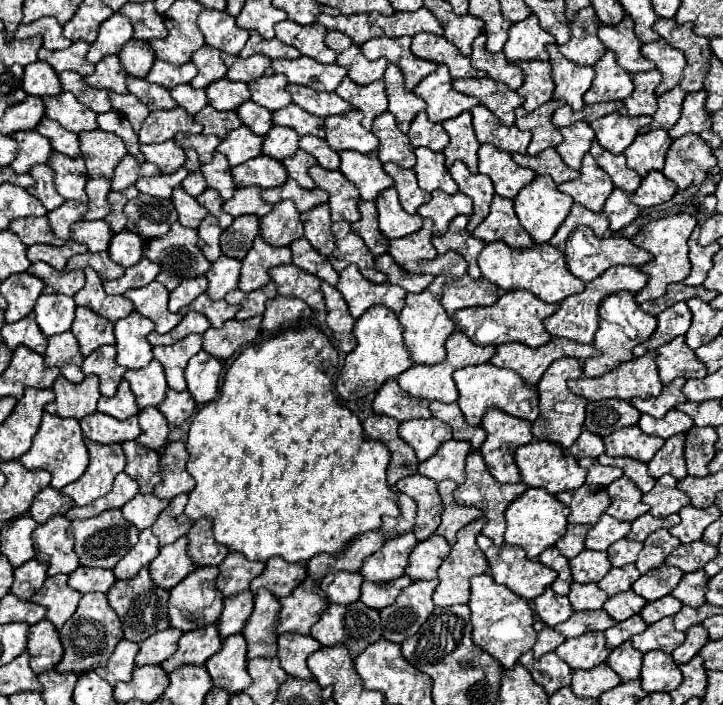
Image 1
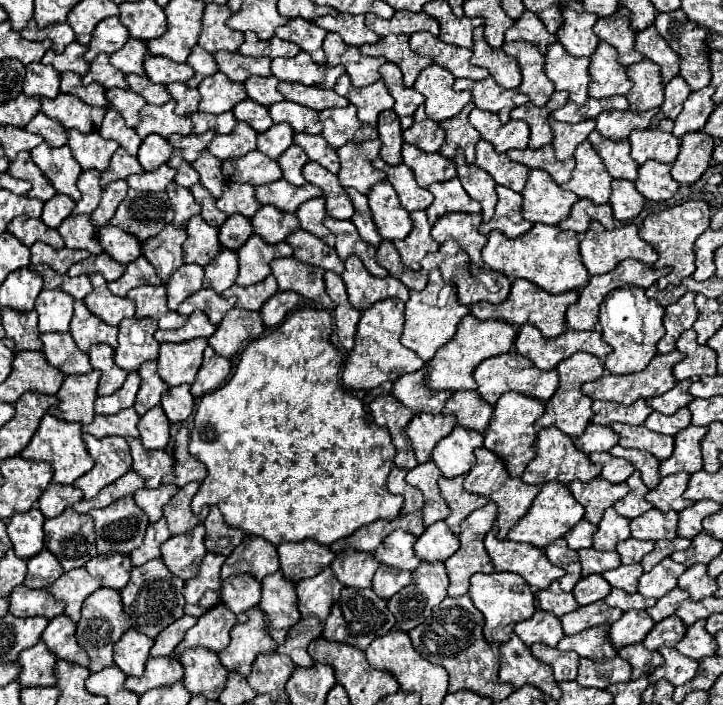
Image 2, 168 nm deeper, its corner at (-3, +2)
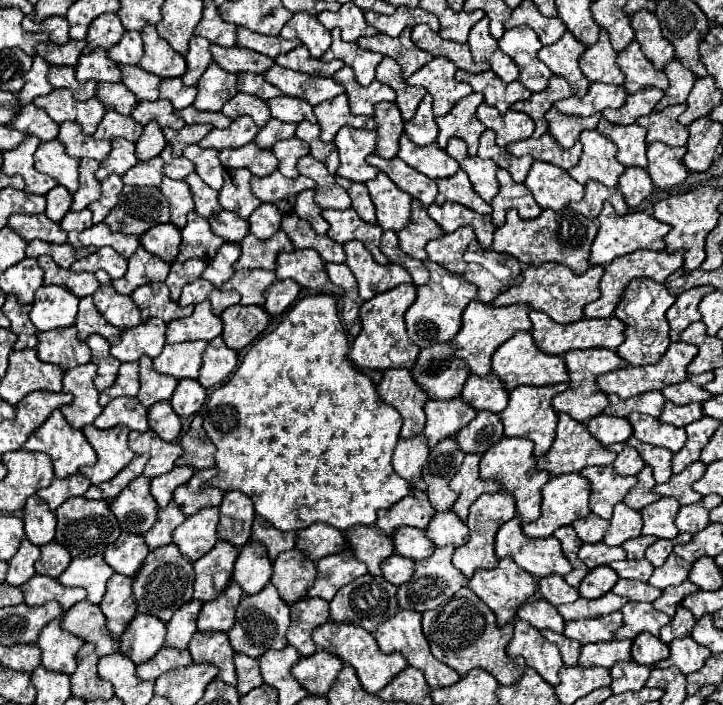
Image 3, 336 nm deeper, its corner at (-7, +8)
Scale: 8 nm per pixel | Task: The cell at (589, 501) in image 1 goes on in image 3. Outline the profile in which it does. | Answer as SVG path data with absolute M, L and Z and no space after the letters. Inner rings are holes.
M588 466L582 468L580 474L590 482L590 510L604 518L612 518L612 508L622 502L626 492L636 484L636 476L620 476L614 474L612 466Z

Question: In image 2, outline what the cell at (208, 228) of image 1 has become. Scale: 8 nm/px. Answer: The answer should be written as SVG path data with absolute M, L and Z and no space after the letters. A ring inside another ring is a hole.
M202 216L190 218L190 224L186 226L186 234L188 238L182 246L186 264L194 262L194 264L206 266L222 248L218 242L218 230L214 226L208 226L202 220Z

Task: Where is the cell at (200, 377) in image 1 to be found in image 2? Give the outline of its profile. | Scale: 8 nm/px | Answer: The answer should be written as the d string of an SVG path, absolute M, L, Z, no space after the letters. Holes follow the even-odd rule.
M210 346L204 350L204 362L198 370L198 376L196 376L196 382L192 384L192 396L194 398L200 398L212 390L216 390L218 386L224 384L224 380L228 378L230 374L230 360L228 358L222 358L218 356Z

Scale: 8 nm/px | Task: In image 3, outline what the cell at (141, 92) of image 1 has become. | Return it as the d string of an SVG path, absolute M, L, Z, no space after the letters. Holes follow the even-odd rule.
M120 64L122 84L126 84L138 100L158 100L160 78L142 70L140 66L124 66Z

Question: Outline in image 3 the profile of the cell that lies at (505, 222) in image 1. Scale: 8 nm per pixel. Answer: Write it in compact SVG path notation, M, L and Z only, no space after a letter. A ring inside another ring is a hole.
M502 168L498 170L498 184L500 184L500 192L490 202L490 206L492 206L492 224L494 226L502 226L502 222L506 218L506 212L510 208L516 208L522 220L538 218L542 214L542 208L534 202L530 190L524 184L516 184L510 178L510 174Z

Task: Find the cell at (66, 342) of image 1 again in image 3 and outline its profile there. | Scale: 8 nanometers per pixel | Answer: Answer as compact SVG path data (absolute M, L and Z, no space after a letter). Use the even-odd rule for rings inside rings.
M76 326L38 332L36 350L42 362L62 366L62 370L70 370L78 364L88 364L92 358L88 344L78 340Z

